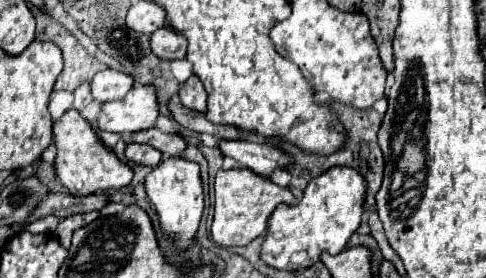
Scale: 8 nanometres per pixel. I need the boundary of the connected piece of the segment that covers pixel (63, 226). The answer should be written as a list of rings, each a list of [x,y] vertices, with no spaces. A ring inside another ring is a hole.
[[[91,211],[91,213],[77,213],[77,215],[71,215],[71,217],[63,219],[63,221],[59,221],[59,227],[55,231],[59,243],[65,245],[65,249],[67,249],[69,243],[71,243],[73,231],[79,229],[79,227],[83,227],[83,225],[87,225],[87,223],[91,223],[97,217],[99,217],[99,211]]]

